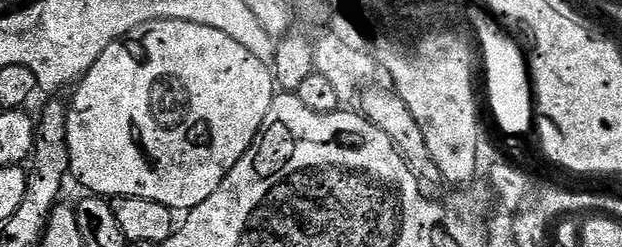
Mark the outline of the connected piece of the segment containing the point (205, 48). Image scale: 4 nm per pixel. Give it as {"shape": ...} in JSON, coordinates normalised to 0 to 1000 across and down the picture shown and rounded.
{"shape":[[[259,69],[244,93],[230,93],[198,158],[178,174],[164,215],[164,231],[158,231],[158,247],[151,247],[148,275],[127,324],[122,360],[122,389],[109,417],[106,506],[114,721],[122,721],[137,757],[137,777],[162,798],[235,798],[235,814],[254,814],[254,830],[267,830],[280,862],[312,850],[325,830],[325,814],[331,814],[331,798],[338,798],[338,781],[344,781],[344,765],[350,765],[350,749],[357,749],[363,700],[370,700],[370,684],[383,668],[395,603],[402,603],[402,587],[412,567],[412,543],[418,534],[421,490],[428,490],[428,457],[441,397],[441,324],[432,259],[415,247],[408,215],[389,198],[383,166],[363,150],[363,134],[350,134],[350,117],[268,69]]]}

